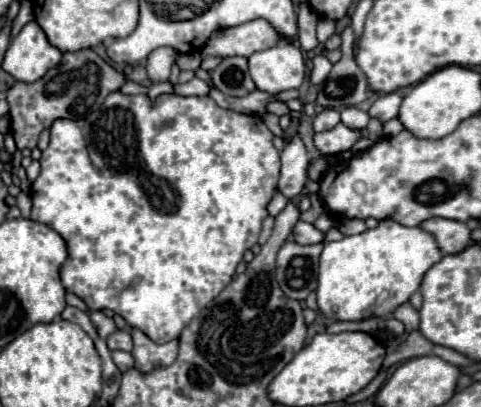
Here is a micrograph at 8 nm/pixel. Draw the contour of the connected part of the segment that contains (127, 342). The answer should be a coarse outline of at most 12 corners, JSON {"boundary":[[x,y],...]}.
{"boundary":[[127,330],[107,338],[109,350],[131,352],[133,342]]}

